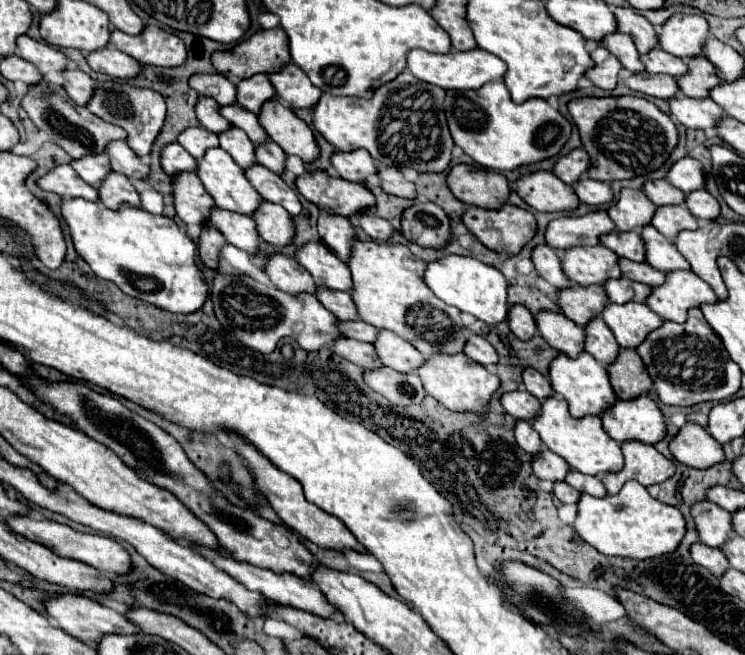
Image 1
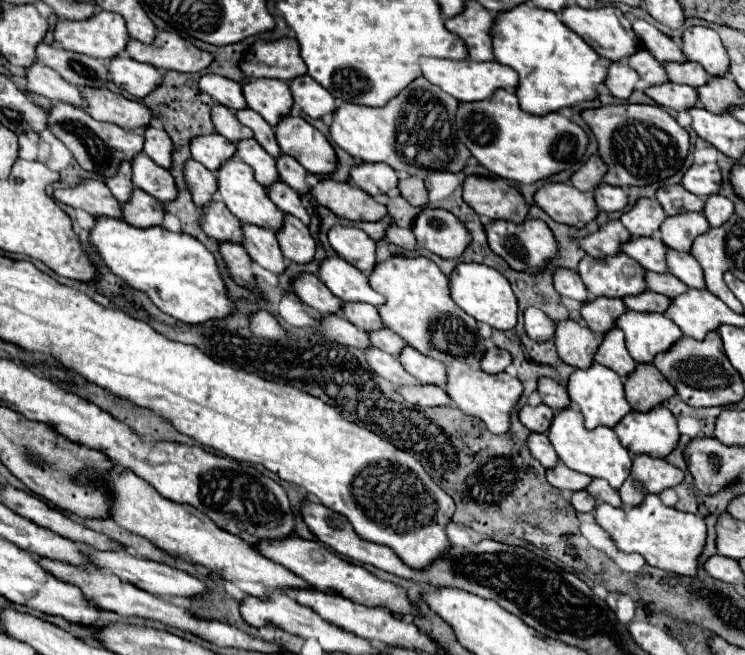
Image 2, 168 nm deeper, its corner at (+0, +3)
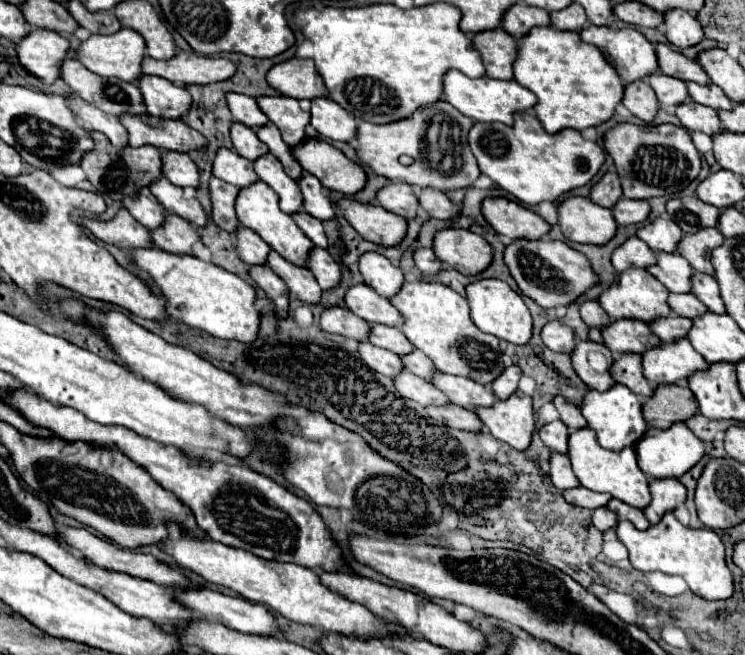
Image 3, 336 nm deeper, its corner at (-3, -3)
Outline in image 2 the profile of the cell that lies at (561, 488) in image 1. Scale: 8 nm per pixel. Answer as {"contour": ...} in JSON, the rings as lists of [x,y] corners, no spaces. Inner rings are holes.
{"contour":[[[584,490],[584,492],[574,492],[570,498],[570,504],[578,510],[578,512],[592,512],[596,506],[596,500]]]}

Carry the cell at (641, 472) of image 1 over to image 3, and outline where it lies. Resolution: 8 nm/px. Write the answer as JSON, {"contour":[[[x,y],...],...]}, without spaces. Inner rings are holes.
{"contour":[[[651,480],[651,504],[643,510],[643,514],[647,516],[647,520],[651,524],[659,522],[659,518],[663,518],[663,514],[667,510],[675,510],[679,504],[683,504],[687,500],[687,490],[679,480]]]}

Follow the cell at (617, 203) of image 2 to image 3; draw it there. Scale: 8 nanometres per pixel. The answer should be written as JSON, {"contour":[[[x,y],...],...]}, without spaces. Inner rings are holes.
{"contour":[[[619,200],[617,206],[613,208],[613,216],[617,220],[617,224],[627,226],[627,224],[641,224],[649,218],[651,206],[647,200]]]}

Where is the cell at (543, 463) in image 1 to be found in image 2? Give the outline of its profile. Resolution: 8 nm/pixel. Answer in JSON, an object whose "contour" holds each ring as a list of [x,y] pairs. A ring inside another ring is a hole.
{"contour":[[[558,462],[554,468],[546,470],[546,478],[552,486],[556,488],[566,488],[566,490],[584,490],[588,484],[590,484],[590,476],[584,476],[584,474],[578,474],[578,472],[572,472],[568,466],[564,466],[562,462]]]}

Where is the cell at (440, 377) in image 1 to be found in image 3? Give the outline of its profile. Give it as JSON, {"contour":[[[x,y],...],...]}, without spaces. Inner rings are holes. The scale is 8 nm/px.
{"contour":[[[521,390],[507,400],[497,400],[497,404],[491,408],[479,408],[475,412],[497,440],[519,452],[529,448],[535,432],[535,416],[531,398]]]}

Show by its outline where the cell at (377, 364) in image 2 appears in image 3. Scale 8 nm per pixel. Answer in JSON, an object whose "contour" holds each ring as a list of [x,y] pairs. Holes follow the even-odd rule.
{"contour":[[[407,370],[395,378],[395,388],[403,398],[415,400],[421,406],[449,406],[451,404],[451,400],[447,400],[441,390],[437,390],[429,382],[423,382],[421,378],[417,378],[415,374]]]}

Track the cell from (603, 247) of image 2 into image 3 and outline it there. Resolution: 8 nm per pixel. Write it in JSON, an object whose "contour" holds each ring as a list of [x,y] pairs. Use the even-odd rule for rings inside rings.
{"contour":[[[637,236],[629,238],[625,244],[621,244],[615,252],[613,252],[613,266],[617,272],[623,272],[627,268],[647,268],[655,264],[655,252],[643,244]]]}

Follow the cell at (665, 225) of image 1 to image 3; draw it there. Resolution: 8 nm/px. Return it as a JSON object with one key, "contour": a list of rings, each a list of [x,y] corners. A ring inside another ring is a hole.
{"contour":[[[705,228],[699,230],[695,234],[687,234],[683,236],[683,240],[679,242],[677,252],[697,270],[697,272],[705,272],[705,274],[713,274],[713,266],[711,266],[711,250],[715,246],[723,244],[723,234],[717,228]]]}

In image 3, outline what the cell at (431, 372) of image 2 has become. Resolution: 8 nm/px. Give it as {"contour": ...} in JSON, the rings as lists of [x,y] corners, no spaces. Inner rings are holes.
{"contour":[[[437,372],[433,384],[447,394],[447,398],[467,410],[475,410],[479,406],[493,406],[495,404],[495,394],[491,390],[487,390],[483,384],[465,378],[465,376],[447,376]]]}

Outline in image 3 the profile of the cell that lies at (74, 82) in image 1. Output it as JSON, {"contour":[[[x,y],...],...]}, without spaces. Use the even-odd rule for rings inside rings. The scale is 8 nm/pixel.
{"contour":[[[125,114],[121,118],[123,126],[129,132],[129,144],[133,148],[151,144],[161,150],[173,150],[189,154],[191,150],[201,150],[207,146],[207,140],[197,130],[191,130],[185,122],[177,120],[161,120],[155,116],[147,118],[133,118]]]}

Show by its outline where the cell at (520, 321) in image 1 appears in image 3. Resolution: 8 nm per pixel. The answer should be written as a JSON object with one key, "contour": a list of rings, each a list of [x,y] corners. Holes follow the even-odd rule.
{"contour":[[[559,320],[549,322],[543,330],[541,330],[541,338],[545,342],[545,346],[549,346],[553,352],[565,352],[571,354],[575,348],[575,332],[573,328],[565,326]]]}

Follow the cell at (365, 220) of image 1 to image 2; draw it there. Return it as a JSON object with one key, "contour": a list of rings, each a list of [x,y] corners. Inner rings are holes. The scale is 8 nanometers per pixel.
{"contour":[[[390,226],[386,230],[386,240],[400,246],[400,248],[408,248],[408,250],[414,250],[418,244],[416,244],[416,236],[412,234],[412,230],[408,228],[400,228],[400,226]]]}

